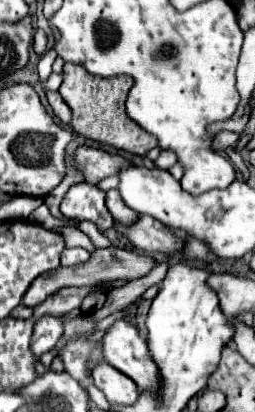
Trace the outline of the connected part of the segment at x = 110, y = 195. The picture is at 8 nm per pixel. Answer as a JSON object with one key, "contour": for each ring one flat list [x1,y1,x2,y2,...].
{"contour":[[108,190,106,192,106,206,110,210,110,214,122,222,122,224,132,224,136,220,136,212,126,208,126,204,122,202,122,198,118,196,118,190]]}

